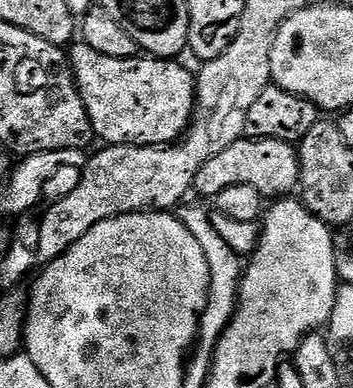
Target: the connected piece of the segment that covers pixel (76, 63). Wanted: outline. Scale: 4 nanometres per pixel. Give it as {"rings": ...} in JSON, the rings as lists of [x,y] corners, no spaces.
{"rings":[[[83,41],[78,45],[74,52],[69,52],[68,58],[78,80],[78,90],[86,102],[86,110],[95,124],[103,123],[119,131],[122,134],[119,136],[134,141],[154,141],[157,135],[162,138],[159,140],[174,141],[189,127],[196,110],[196,75],[193,70],[190,72],[174,59],[121,59],[118,55],[105,55],[105,50],[91,47]]]}

